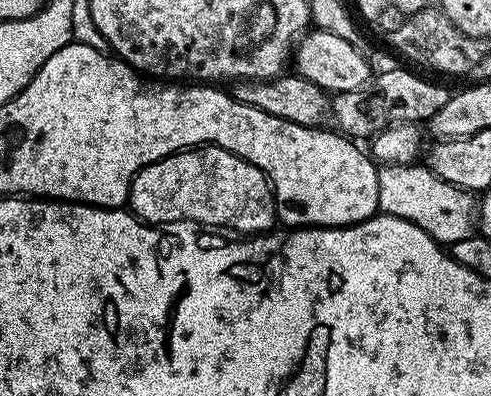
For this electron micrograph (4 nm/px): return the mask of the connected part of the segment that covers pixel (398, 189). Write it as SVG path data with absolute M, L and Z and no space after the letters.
M425 164L378 165L379 204L378 211L415 223L423 228L436 242L448 246L463 240L475 228L475 198L470 191L459 188L429 169Z

